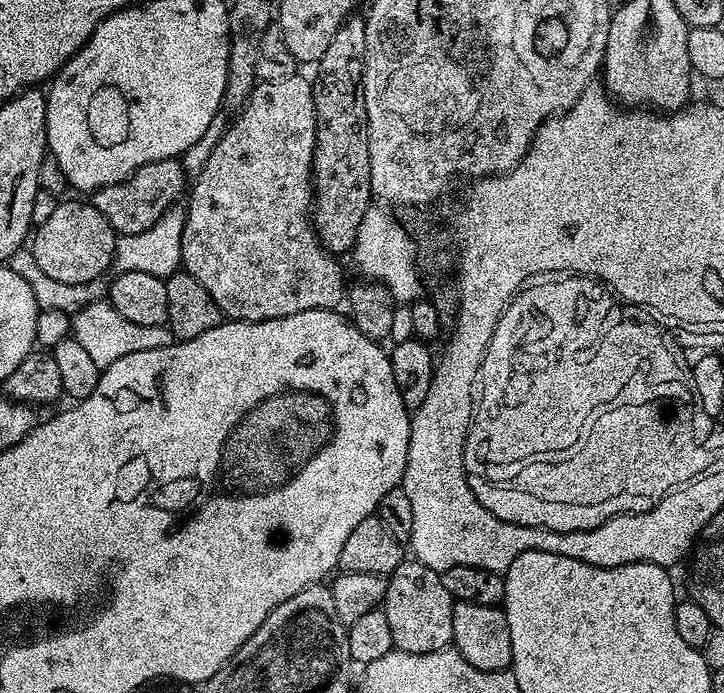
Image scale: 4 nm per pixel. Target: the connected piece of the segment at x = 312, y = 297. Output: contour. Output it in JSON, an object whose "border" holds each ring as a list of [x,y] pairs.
{"border":[[[297,74],[290,78],[278,78],[257,83],[256,88],[250,94],[250,98],[240,109],[235,117],[236,125],[232,132],[228,132],[215,145],[211,145],[210,158],[206,158],[206,166],[200,167],[195,173],[192,184],[192,193],[188,196],[188,208],[184,212],[184,229],[182,230],[182,254],[180,262],[183,271],[190,273],[210,293],[210,298],[218,302],[221,313],[230,320],[273,320],[274,318],[286,318],[290,314],[302,314],[302,310],[314,310],[315,308],[335,309],[336,304],[345,299],[346,283],[344,284],[344,272],[333,253],[328,252],[320,244],[316,237],[316,231],[312,228],[312,197],[314,185],[312,182],[312,155],[316,145],[316,111],[314,110],[314,94],[312,93],[312,80]]]}

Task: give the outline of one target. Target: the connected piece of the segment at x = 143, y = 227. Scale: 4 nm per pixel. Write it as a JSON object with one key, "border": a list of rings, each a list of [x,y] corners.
{"border":[[[176,158],[143,164],[126,179],[96,189],[91,193],[90,203],[120,236],[140,234],[154,226],[154,222],[158,222],[158,218],[162,218],[162,214],[166,214],[168,209],[177,203],[184,176],[186,177],[186,169]]]}

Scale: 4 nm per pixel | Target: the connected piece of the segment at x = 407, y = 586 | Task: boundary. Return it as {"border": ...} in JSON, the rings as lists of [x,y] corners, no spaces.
{"border":[[[406,558],[387,577],[382,605],[390,622],[392,643],[401,652],[430,654],[445,651],[452,644],[452,595],[442,586],[440,573],[430,570],[415,558]]]}

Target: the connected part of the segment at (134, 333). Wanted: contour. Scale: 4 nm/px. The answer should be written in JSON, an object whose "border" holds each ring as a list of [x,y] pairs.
{"border":[[[27,247],[19,248],[6,264],[7,267],[14,270],[14,274],[19,274],[21,278],[26,278],[26,282],[30,282],[30,290],[34,290],[34,298],[39,302],[41,308],[62,310],[74,314],[72,319],[73,339],[85,347],[86,354],[90,355],[101,370],[108,368],[118,358],[126,357],[138,350],[160,349],[162,346],[175,343],[175,336],[167,325],[162,327],[141,326],[136,322],[131,322],[122,317],[122,314],[118,314],[112,305],[102,298],[90,303],[96,296],[95,287],[97,285],[95,283],[67,284],[66,282],[54,282],[54,278],[46,278],[46,274],[42,274],[42,270],[38,270],[38,266],[32,260],[32,253]]]}

